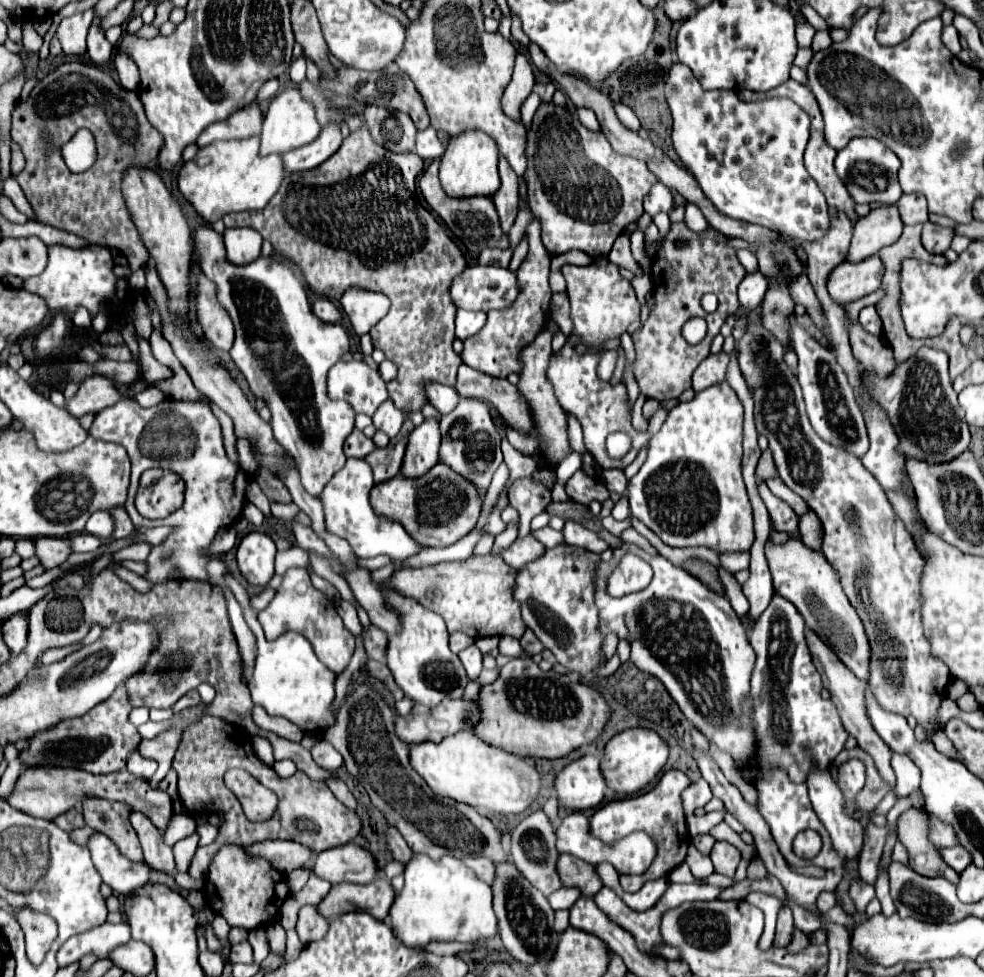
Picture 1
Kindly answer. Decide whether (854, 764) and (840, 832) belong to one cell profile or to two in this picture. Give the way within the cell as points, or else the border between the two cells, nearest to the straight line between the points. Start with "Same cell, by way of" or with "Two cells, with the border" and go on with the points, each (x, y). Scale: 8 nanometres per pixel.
Two cells, with the border (836, 781), (836, 785), (838, 785), (838, 787), (841, 789), (841, 792), (843, 793), (843, 796), (845, 797), (845, 808), (847, 814), (854, 816)

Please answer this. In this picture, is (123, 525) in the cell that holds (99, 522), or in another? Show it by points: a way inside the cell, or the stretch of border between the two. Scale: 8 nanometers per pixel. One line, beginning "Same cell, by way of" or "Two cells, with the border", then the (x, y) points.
Two cells, with the border (109, 511), (109, 514), (111, 515), (111, 518), (114, 522), (114, 532), (112, 533), (112, 536), (109, 540)

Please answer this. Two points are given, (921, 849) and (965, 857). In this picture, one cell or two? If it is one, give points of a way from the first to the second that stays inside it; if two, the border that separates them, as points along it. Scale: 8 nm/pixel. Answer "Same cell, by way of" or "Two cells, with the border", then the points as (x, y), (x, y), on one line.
Two cells, with the border (939, 850), (941, 858), (945, 861), (945, 864), (948, 864), (951, 868), (953, 868), (953, 870), (955, 870), (955, 872), (960, 873)

